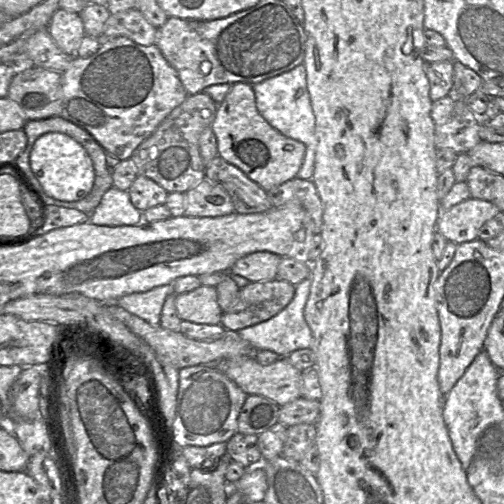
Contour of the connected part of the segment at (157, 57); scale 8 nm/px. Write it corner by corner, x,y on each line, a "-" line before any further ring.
125,36
101,39
101,46
95,54
84,58
78,56
74,57
70,66
64,72
62,72
61,75
63,103
59,116
85,129
103,147
106,152
111,153
120,161
129,159
135,149
146,138
148,138
156,130
159,124
188,96
188,93
186,92
178,77
177,71
167,62
156,44
143,46
135,43
133,40

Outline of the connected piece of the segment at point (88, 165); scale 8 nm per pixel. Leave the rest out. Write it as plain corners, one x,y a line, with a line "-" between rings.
50,132
40,136
30,153
30,167
43,191
60,201
83,199
94,184
95,171
90,156
80,143
64,133

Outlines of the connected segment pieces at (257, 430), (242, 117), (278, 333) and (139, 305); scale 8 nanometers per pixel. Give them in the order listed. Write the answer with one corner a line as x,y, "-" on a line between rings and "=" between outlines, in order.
247,396
238,416
238,432
259,435
278,422
280,407
275,401
262,396
=
238,82
231,86
225,99
218,104
212,130
217,139
218,155
239,168
247,177
260,185
266,192
296,177
304,161
306,146
303,142
287,137
272,127
256,107
253,84
=
311,276
295,285
295,295
291,302
272,318
243,328
239,335
248,341
255,351
271,350
279,356
288,356
291,352
310,348
312,342
312,332
305,320
304,309
310,295
=
166,284
145,292
131,293
117,299
117,304
151,325
160,325
162,307
172,285

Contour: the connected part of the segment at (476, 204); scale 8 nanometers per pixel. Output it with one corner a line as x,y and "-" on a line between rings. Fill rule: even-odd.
470,197
441,212
437,231
457,245
474,241
482,226
499,212
492,202

